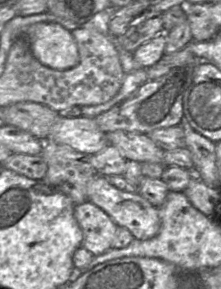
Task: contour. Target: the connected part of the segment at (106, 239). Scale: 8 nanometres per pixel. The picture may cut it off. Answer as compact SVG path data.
M86 201L74 207L74 217L82 230L82 246L94 256L112 248L117 225L101 208Z

